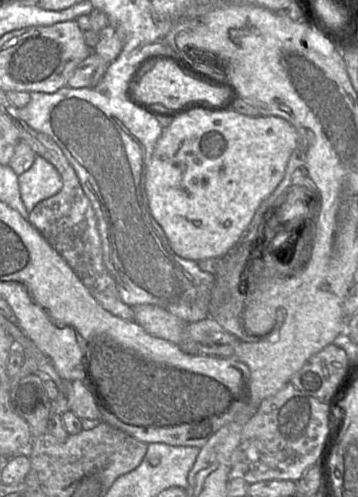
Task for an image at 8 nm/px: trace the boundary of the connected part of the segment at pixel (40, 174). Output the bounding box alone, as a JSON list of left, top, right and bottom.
[18,156,63,213]

